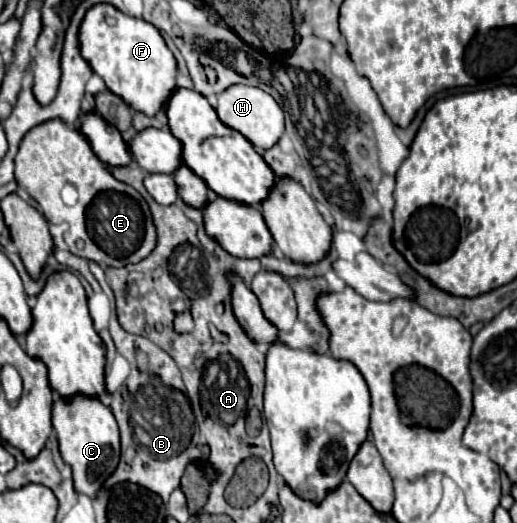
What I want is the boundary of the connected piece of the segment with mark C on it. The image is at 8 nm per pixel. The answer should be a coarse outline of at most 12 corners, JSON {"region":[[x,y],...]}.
{"region":[[57,399],[53,427],[75,491],[95,499],[121,455],[99,399]]}

